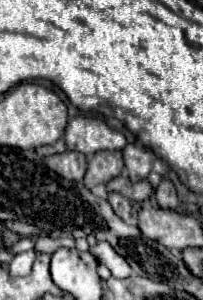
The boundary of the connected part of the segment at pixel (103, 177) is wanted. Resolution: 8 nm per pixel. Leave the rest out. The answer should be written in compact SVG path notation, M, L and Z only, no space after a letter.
M96 152L88 160L88 170L84 176L84 186L92 188L96 184L106 184L112 178L120 176L124 170L124 160L120 152Z

